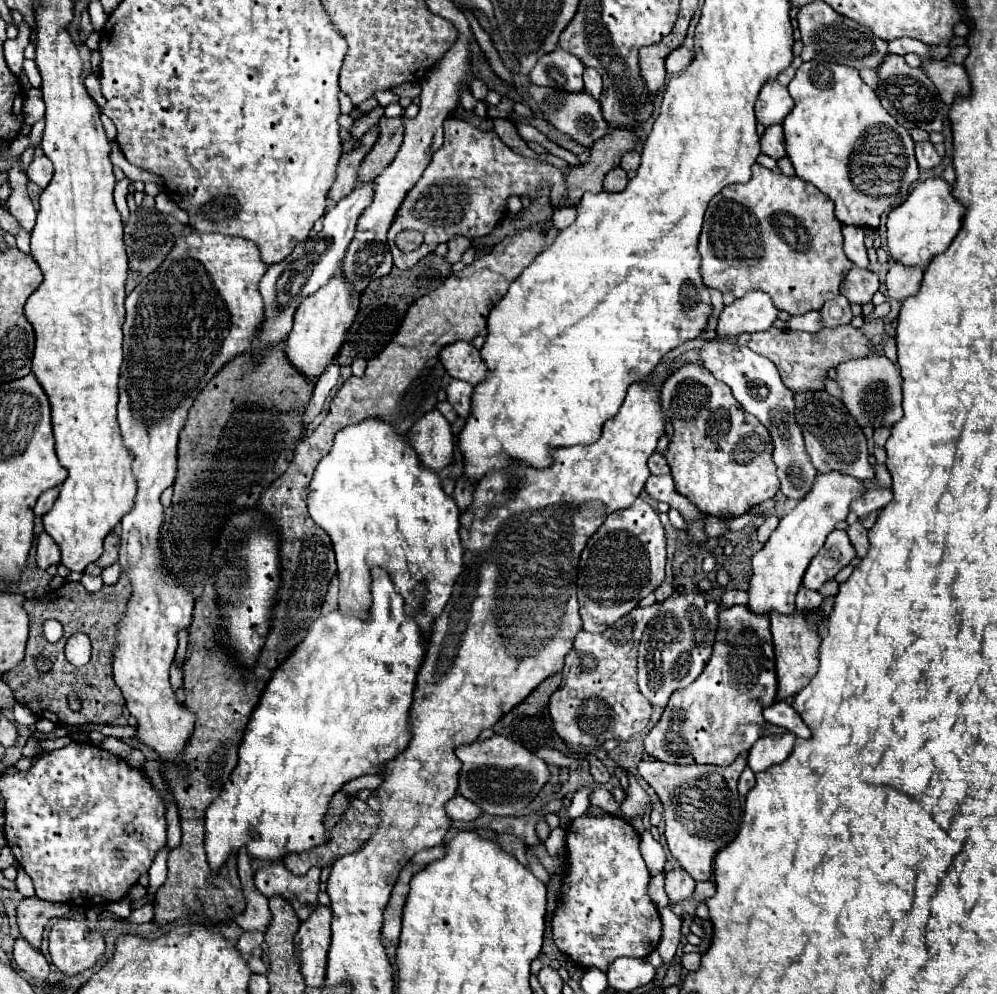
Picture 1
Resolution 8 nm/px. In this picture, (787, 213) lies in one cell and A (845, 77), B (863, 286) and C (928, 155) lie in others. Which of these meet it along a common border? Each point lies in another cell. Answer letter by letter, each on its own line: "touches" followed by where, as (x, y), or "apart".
A: touches (824, 197)
B: touches (843, 279)
C: apart

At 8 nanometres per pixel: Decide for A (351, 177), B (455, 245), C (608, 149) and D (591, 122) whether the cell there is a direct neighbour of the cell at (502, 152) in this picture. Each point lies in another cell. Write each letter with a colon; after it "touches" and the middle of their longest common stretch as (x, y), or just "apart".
A: apart
B: touches (460, 235)
C: touches (566, 187)
D: apart

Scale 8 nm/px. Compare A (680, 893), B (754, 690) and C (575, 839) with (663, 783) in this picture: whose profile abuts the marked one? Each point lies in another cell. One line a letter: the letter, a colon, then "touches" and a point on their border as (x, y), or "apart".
A: touches (688, 873)
B: touches (697, 763)
C: apart

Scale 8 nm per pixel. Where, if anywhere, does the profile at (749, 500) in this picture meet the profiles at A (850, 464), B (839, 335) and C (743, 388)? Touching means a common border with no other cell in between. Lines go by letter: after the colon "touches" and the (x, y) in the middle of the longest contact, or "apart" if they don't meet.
A: apart
B: apart
C: touches (749, 414)

